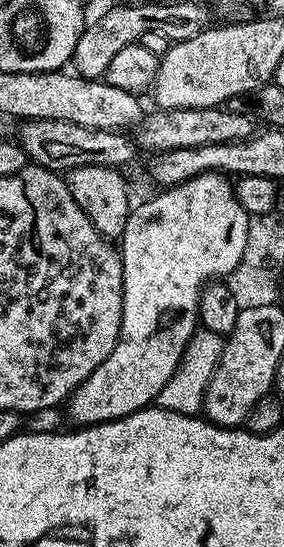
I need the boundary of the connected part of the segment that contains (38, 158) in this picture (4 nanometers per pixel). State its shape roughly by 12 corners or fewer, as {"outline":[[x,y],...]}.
{"outline":[[31,119],[19,136],[36,166],[125,169],[139,154],[119,131]]}

